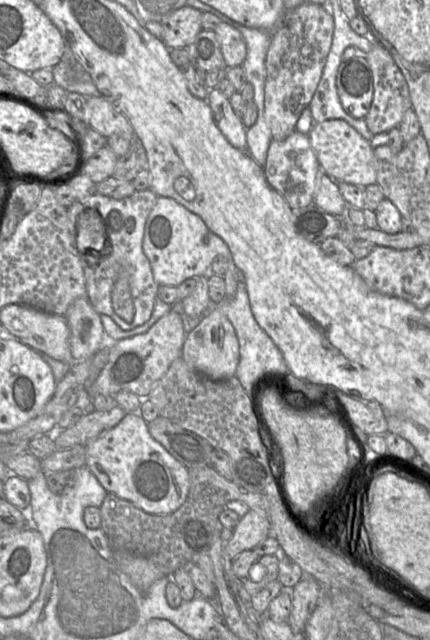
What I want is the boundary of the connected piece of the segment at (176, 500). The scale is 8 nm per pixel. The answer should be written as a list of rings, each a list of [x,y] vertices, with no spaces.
[[[127,413],[116,426],[84,447],[86,467],[108,493],[156,515],[171,514],[185,502],[190,487],[189,470],[151,436],[141,415]]]

